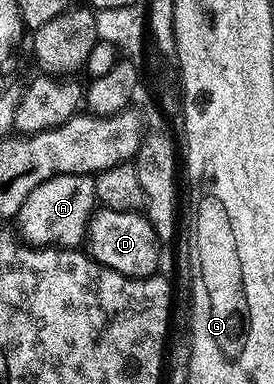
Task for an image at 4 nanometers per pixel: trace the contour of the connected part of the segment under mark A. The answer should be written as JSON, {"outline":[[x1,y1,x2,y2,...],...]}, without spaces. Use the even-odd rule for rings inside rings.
{"outline":[[65,174,54,176,29,194,21,206,17,217,17,232,26,243,32,246,58,246,79,248,86,241,87,225,96,211,95,176]]}

